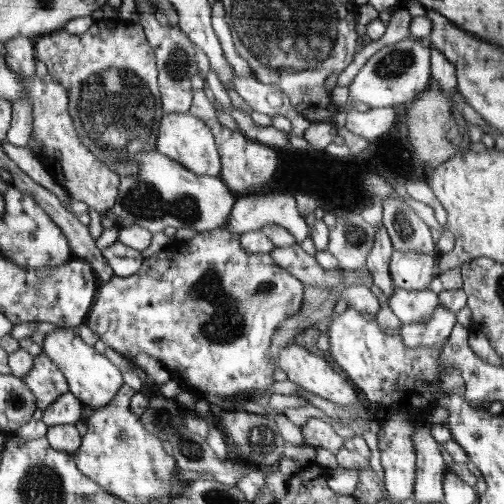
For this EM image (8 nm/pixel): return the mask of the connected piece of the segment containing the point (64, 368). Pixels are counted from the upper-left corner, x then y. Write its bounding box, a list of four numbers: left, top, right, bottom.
[40,328,125,409]

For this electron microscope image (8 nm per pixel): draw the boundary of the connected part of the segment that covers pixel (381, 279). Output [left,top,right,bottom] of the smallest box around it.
[365,225,396,299]

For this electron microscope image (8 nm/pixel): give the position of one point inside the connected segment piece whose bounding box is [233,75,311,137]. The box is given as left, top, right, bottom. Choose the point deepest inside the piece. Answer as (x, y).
(266, 99)

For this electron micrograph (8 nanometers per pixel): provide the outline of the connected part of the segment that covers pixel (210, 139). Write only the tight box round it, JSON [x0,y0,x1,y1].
[157,114,220,177]

